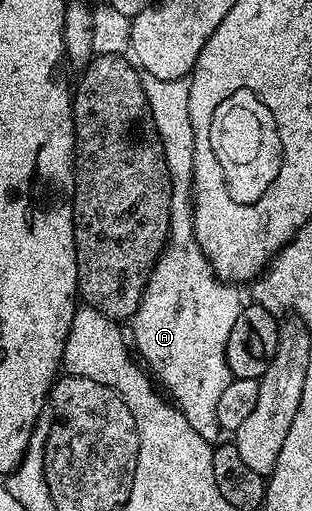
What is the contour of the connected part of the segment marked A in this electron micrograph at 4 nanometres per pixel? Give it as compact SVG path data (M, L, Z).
M141 71L140 81L142 90L146 90L146 102L150 102L150 114L154 114L154 126L158 126L158 138L162 138L162 150L166 154L166 170L170 170L172 197L170 198L168 242L164 245L158 262L152 268L138 310L132 315L130 327L132 327L132 336L136 339L135 351L139 359L151 369L162 388L164 383L163 391L171 397L176 407L186 414L186 422L190 422L190 426L194 426L194 430L198 430L198 434L212 444L219 441L222 436L222 429L218 422L218 398L222 398L222 390L226 390L226 386L234 378L226 362L226 338L230 338L230 329L234 326L234 318L238 318L242 299L240 300L239 294L232 289L235 287L231 283L221 280L216 275L206 254L202 254L198 246L198 238L194 238L194 214L192 213L194 126L190 126L188 80L163 80L154 78L154 74Z

